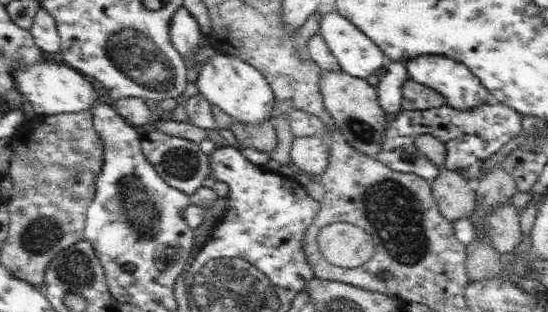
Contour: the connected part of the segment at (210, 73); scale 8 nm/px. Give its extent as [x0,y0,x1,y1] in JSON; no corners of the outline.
[195,51,276,124]

